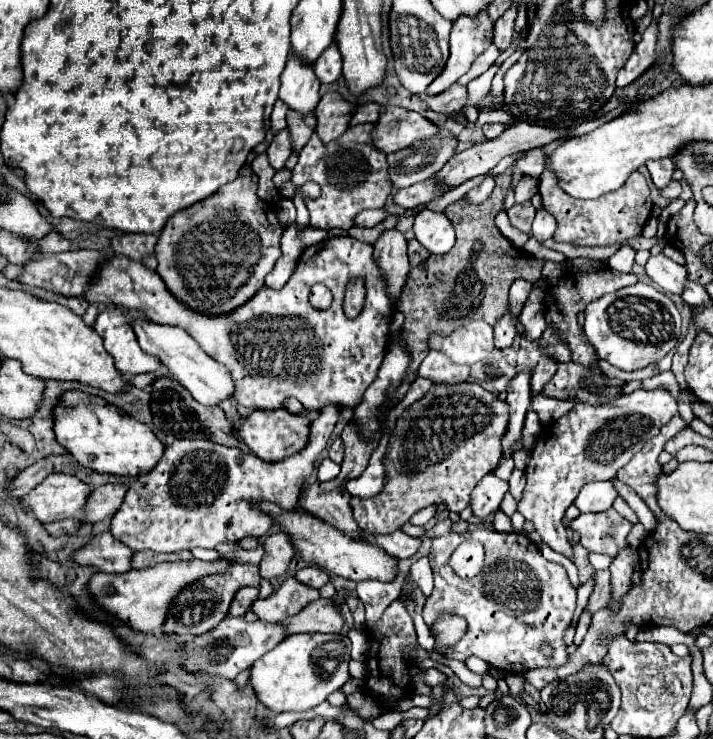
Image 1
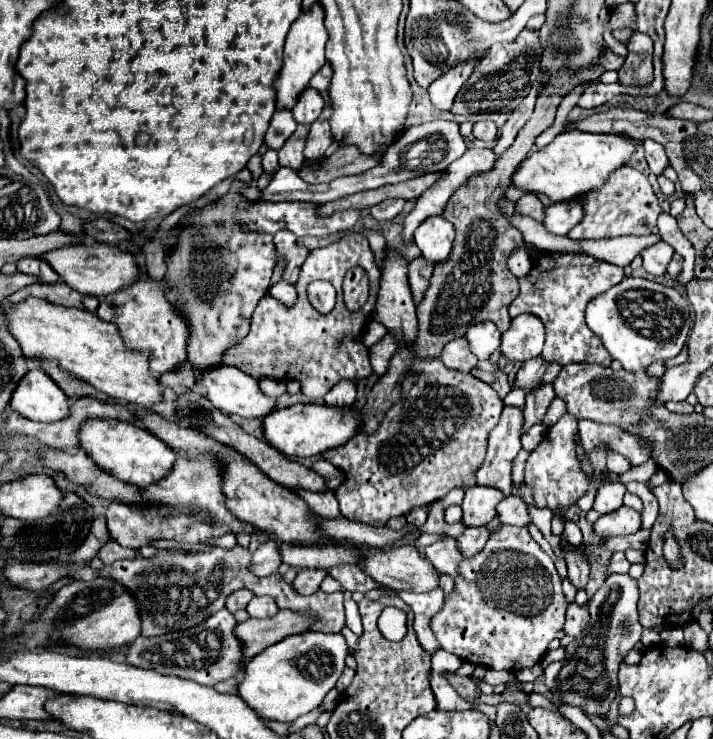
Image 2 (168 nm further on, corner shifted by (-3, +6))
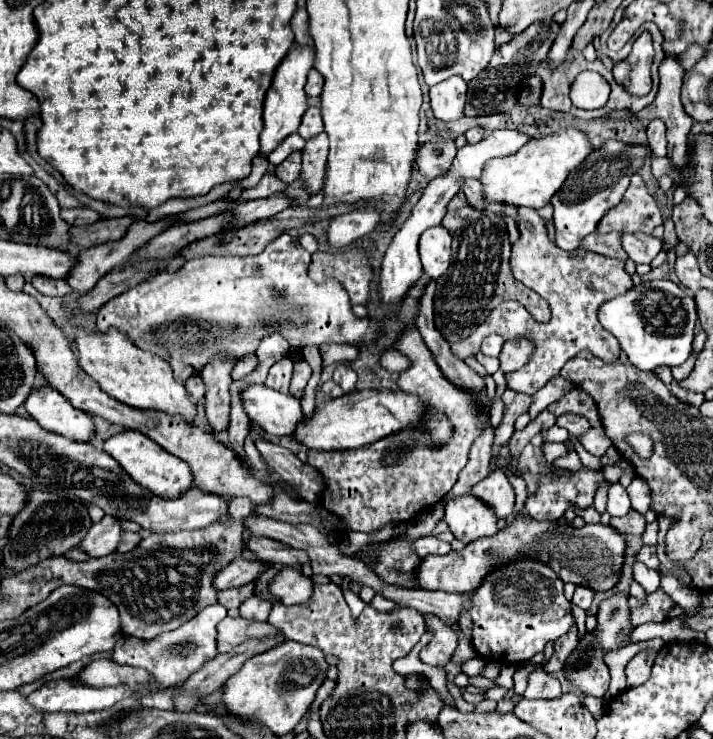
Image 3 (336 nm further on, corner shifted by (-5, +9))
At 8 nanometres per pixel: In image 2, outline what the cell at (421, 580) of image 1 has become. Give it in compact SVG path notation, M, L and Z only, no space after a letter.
M437 587L427 593L411 593L411 591L403 591L399 593L399 597L413 609L415 621L413 621L413 629L417 631L419 643L423 645L425 651L435 653L439 649L439 643L435 639L435 635L429 629L429 619L441 609L444 601L444 592L441 587Z

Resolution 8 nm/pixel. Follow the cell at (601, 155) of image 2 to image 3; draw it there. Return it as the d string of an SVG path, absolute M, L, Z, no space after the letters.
M575 128L561 130L557 134L551 134L549 138L529 140L515 154L505 158L495 158L485 164L485 170L479 178L483 186L483 198L493 204L529 206L535 210L547 206L551 196L567 180L569 172L573 172L591 154L591 150L593 148L589 146L587 134Z

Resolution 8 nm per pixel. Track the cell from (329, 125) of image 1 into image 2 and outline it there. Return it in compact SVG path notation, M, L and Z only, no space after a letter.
M325 105L319 119L311 123L311 131L307 135L307 145L305 145L305 159L323 157L327 147L333 143L333 133L331 133L331 127L327 123L329 117L331 117L331 107Z

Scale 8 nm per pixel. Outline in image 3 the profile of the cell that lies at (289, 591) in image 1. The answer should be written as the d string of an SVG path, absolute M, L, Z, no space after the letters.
M251 596L247 598L241 608L239 608L239 614L247 620L255 620L255 622L265 622L267 616L271 612L271 602L269 600L263 600L263 598L257 598L257 596Z

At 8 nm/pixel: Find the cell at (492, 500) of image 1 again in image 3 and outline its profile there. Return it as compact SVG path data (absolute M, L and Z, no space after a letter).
M473 494L449 498L449 502L445 502L443 520L449 524L453 536L463 544L497 534L497 518L493 510Z

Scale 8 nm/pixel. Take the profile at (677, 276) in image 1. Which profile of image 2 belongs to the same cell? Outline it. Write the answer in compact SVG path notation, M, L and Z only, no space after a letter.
M659 241L659 243L641 251L643 269L655 277L661 277L667 273L667 265L671 263L673 255L675 255L675 249L669 243Z

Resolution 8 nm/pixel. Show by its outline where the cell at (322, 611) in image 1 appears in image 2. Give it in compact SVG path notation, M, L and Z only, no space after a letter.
M281 609L275 617L269 619L247 619L237 625L235 633L245 645L245 657L251 659L269 645L303 633L311 627L311 617L303 617L301 613L291 613L291 609Z

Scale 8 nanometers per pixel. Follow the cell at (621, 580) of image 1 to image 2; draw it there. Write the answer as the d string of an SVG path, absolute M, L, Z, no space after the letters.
M611 573L605 585L593 595L589 603L589 625L579 637L567 647L567 655L559 663L545 667L545 685L551 699L559 705L571 705L583 709L587 715L605 717L611 703L619 693L617 669L627 651L639 643L643 627L637 621L637 579L627 573Z

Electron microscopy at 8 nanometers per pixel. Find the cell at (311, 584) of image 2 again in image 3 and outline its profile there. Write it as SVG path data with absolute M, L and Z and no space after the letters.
M283 568L273 576L269 584L271 602L281 602L285 606L307 602L313 594L313 582L307 574L295 568Z

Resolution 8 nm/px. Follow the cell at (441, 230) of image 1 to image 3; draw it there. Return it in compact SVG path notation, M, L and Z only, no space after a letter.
M435 226L425 230L419 240L419 254L423 270L429 278L437 280L449 268L451 258L451 236L443 226Z

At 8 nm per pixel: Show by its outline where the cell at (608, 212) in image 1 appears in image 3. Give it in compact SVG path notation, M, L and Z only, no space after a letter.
M639 174L631 176L631 184L623 200L605 214L599 222L597 232L645 232L651 234L655 226L661 226L663 218L653 196L649 196L647 186Z

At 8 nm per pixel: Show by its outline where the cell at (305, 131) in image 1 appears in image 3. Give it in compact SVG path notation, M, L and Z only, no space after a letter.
M293 152L281 166L275 168L275 176L285 184L291 184L299 178L301 172L301 152Z

